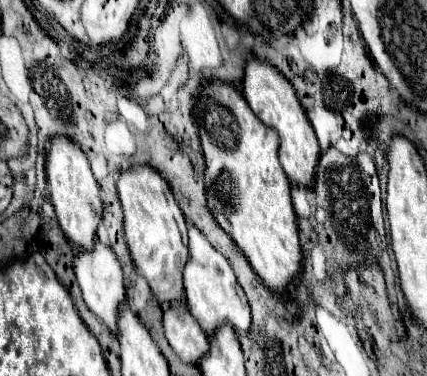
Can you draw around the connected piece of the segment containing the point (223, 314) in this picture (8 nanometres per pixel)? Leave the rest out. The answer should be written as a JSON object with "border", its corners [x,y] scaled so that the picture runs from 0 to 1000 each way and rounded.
{"border":[[[443,601],[443,691],[429,713],[429,755],[438,771],[438,819],[485,894],[504,888],[527,856],[541,862],[555,888],[578,888],[588,878],[583,809],[532,686],[513,676],[457,601]]]}

